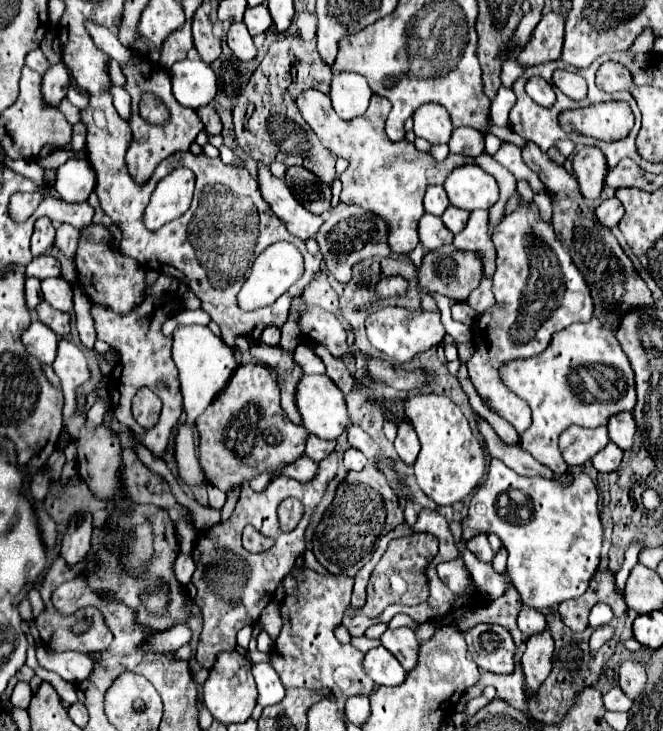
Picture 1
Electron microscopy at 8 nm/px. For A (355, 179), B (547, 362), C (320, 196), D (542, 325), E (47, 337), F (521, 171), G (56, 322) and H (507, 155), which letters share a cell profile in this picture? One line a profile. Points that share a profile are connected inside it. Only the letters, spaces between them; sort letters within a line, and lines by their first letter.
A
B
C
D
E
F H
G

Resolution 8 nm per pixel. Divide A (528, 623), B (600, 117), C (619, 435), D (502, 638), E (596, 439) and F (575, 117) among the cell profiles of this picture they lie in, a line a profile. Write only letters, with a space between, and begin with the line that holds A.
A
B F
C
D
E

